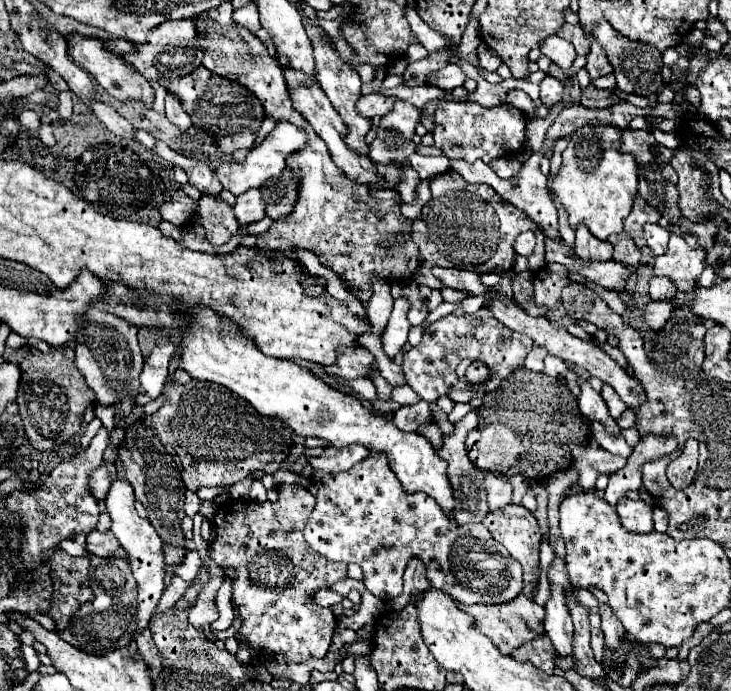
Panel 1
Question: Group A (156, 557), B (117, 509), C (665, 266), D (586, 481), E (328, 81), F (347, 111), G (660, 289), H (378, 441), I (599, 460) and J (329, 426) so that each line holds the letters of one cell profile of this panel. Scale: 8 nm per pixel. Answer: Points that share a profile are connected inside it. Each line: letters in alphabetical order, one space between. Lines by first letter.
A B
C
D I
E F
G
H J

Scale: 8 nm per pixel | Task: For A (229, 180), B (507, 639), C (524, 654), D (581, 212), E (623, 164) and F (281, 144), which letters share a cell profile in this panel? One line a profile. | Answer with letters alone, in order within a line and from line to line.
A F
B
C
D E

